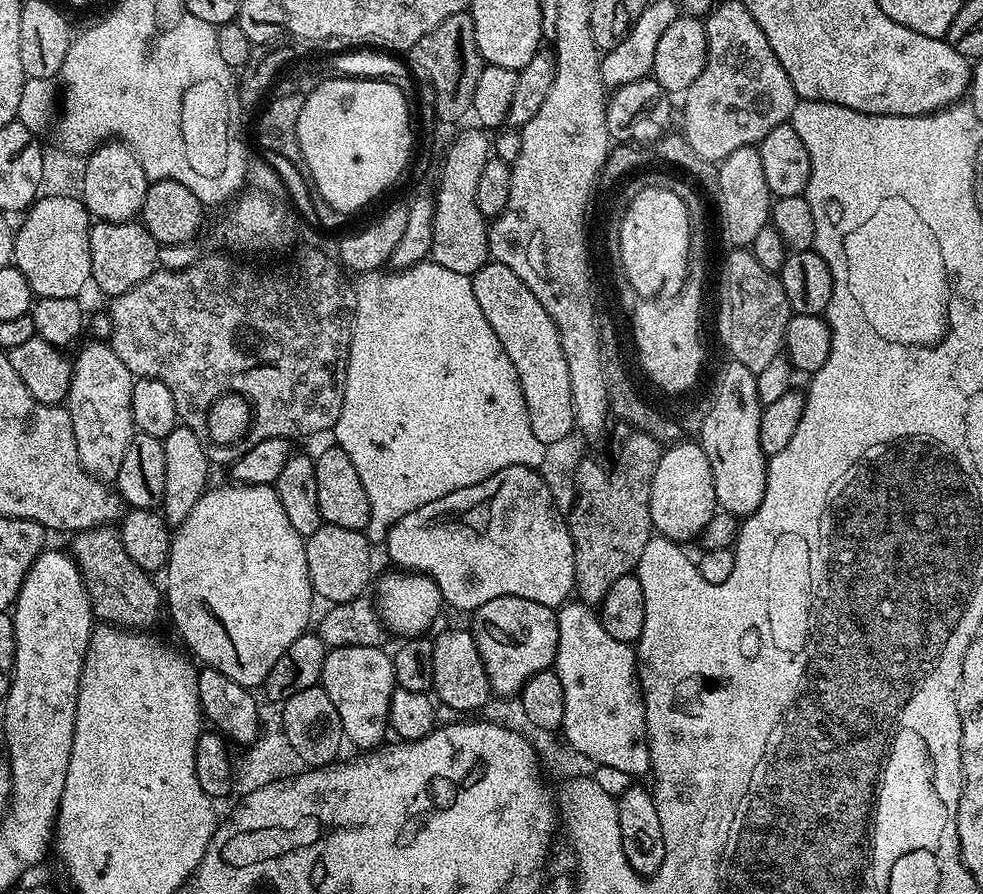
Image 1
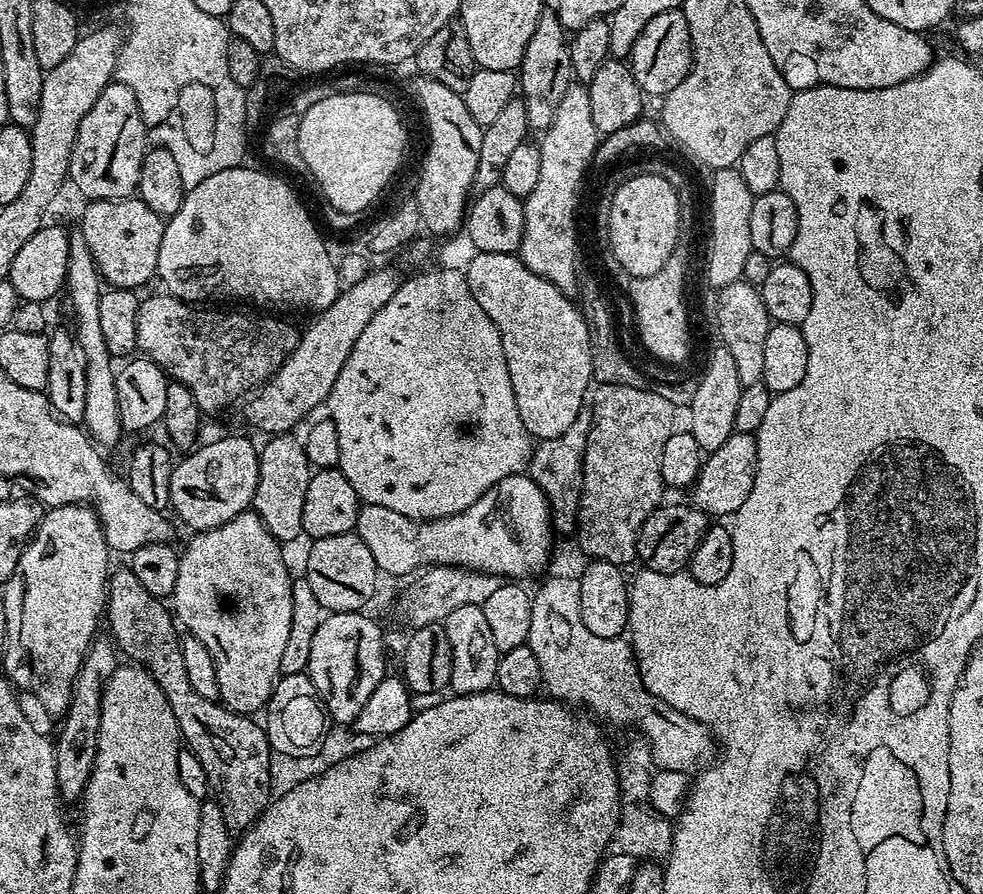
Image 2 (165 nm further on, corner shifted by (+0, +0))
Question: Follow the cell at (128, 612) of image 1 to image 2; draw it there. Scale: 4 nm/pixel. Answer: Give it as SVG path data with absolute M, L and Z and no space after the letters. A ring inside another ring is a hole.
M124 566L111 573L108 577L108 595L106 597L106 628L110 633L117 649L129 656L129 661L143 666L152 673L152 676L158 682L162 694L166 694L166 702L170 710L174 710L176 724L180 727L180 735L187 751L200 763L203 775L208 776L212 783L215 799L221 808L224 809L225 821L232 830L247 830L255 824L260 815L268 809L272 803L273 782L271 780L272 759L274 749L272 743L268 740L268 733L263 723L255 724L251 715L242 712L233 712L231 708L224 707L223 703L202 698L194 686L190 686L190 678L186 676L186 662L182 652L182 636L176 633L178 629L177 621L161 597L150 594L138 582L138 578L132 573L131 567Z

